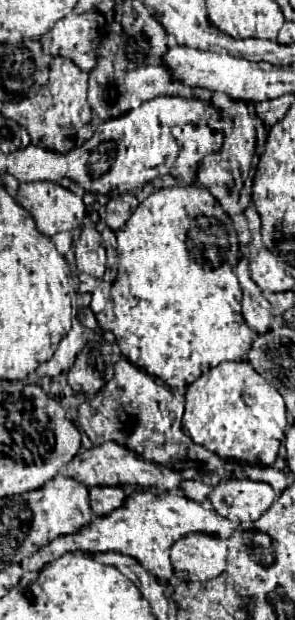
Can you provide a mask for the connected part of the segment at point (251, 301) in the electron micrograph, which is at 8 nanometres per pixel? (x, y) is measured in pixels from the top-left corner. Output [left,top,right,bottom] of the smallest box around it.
[236,256,272,332]

